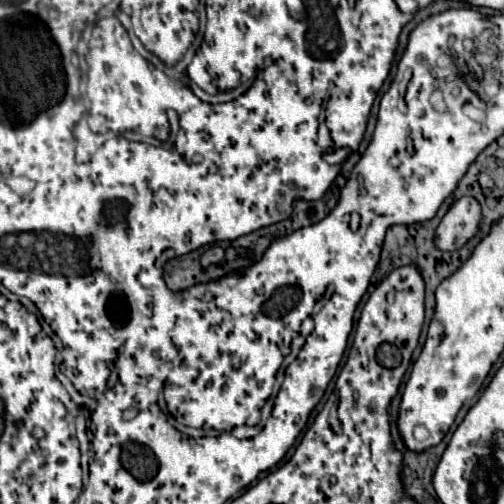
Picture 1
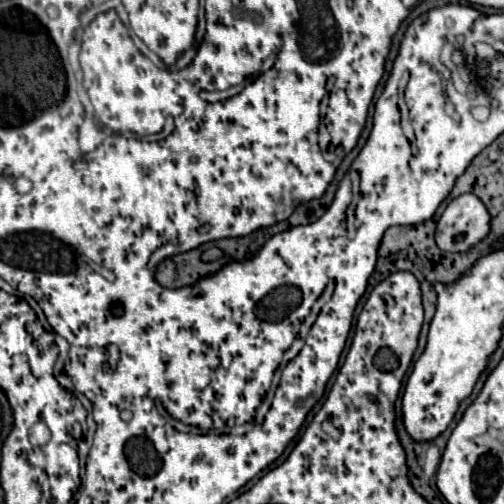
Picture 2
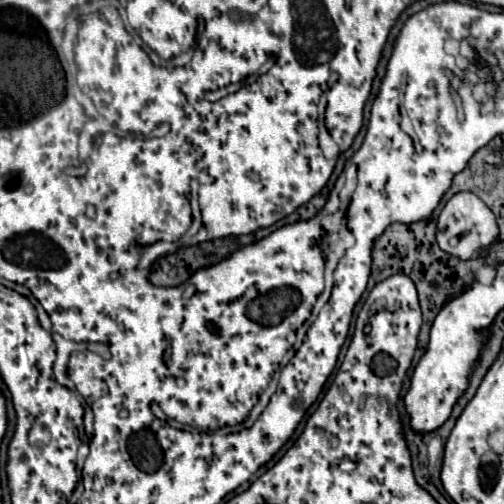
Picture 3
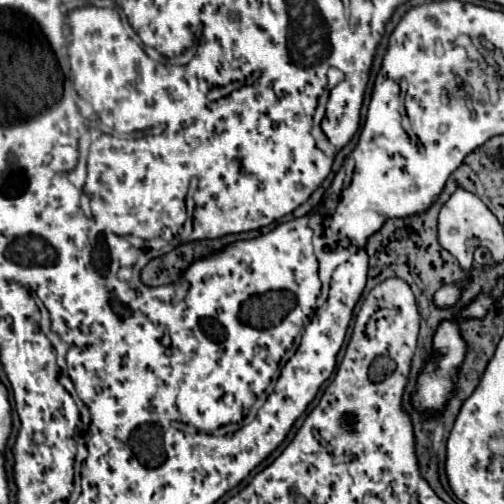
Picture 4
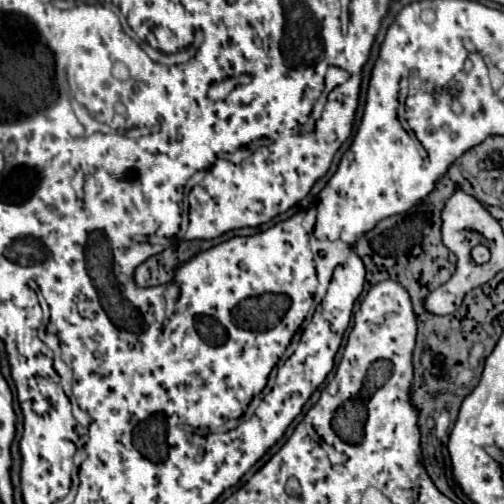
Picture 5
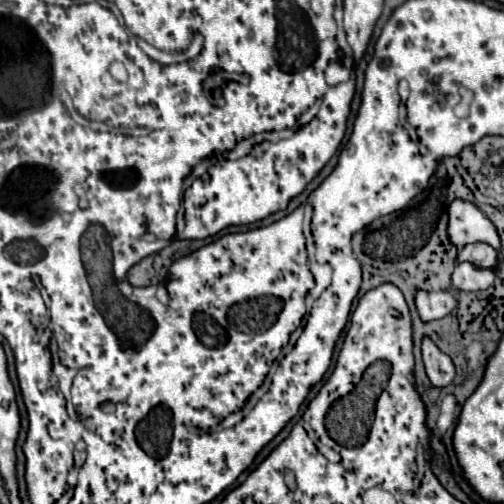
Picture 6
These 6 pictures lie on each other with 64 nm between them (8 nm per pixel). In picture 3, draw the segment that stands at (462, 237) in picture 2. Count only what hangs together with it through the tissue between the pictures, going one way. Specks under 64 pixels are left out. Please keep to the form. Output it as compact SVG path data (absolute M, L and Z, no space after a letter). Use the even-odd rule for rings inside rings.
M458 192L454 194L444 210L440 212L440 218L438 218L438 246L442 250L446 250L448 254L452 256L458 256L458 258L474 258L478 254L480 248L492 244L492 240L498 236L498 226L496 226L496 220L494 220L494 214L490 212L490 208L472 192Z

